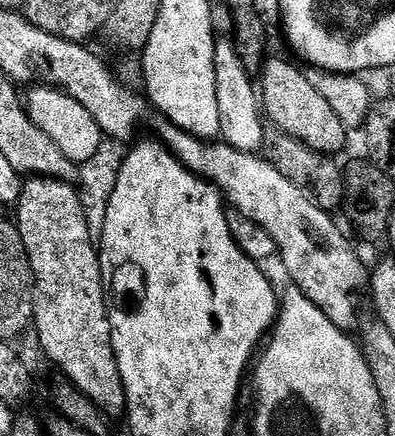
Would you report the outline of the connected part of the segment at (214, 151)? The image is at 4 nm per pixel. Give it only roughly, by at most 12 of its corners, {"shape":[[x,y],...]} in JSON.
{"shape":[[164,121],[158,137],[337,326],[363,267],[332,215],[258,153]]}

